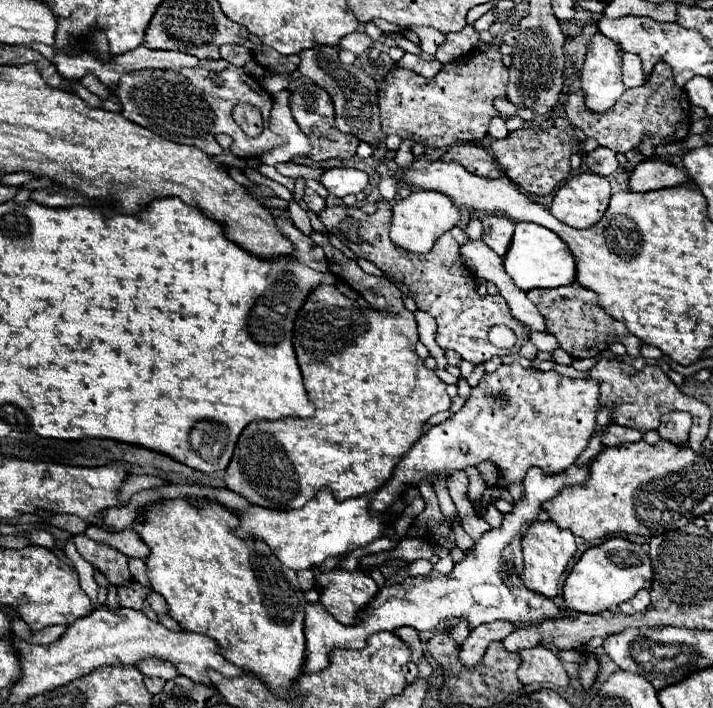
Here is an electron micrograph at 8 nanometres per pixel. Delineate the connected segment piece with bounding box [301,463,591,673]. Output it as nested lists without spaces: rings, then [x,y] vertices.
[[[591,463],[585,465],[571,465],[567,467],[567,471],[555,473],[555,475],[547,475],[545,471],[539,471],[539,467],[531,467],[523,479],[523,495],[521,499],[517,499],[513,503],[513,511],[505,515],[501,527],[491,529],[487,533],[481,535],[481,539],[477,539],[473,543],[473,547],[469,551],[465,551],[465,557],[455,563],[453,571],[449,575],[441,575],[435,569],[425,575],[425,577],[407,577],[403,583],[395,583],[395,585],[385,585],[379,589],[379,593],[369,601],[369,605],[365,609],[359,611],[357,615],[357,623],[355,625],[343,625],[339,623],[333,615],[329,615],[321,603],[307,603],[305,605],[305,639],[307,639],[307,649],[305,649],[305,663],[303,663],[303,671],[301,673],[319,673],[321,669],[327,667],[329,663],[329,653],[331,649],[339,647],[339,649],[363,649],[367,639],[373,633],[379,631],[395,631],[403,625],[409,625],[417,631],[435,631],[439,629],[445,621],[449,619],[465,619],[469,623],[471,629],[479,627],[481,623],[491,623],[491,621],[507,621],[515,627],[523,627],[523,625],[531,625],[531,623],[539,623],[539,621],[547,621],[547,619],[561,619],[561,609],[547,597],[533,593],[525,587],[521,573],[523,573],[523,557],[521,557],[521,525],[525,521],[537,521],[537,515],[541,513],[541,505],[549,499],[555,499],[565,487],[571,485],[579,485],[585,483],[591,475],[589,471]]]

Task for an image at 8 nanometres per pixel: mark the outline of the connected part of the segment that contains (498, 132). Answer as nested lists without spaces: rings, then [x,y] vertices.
[[[495,117],[493,121],[491,121],[491,125],[489,125],[489,135],[493,137],[493,139],[503,139],[503,135],[507,135],[509,131],[507,131],[507,127],[505,127],[505,119],[503,117]]]

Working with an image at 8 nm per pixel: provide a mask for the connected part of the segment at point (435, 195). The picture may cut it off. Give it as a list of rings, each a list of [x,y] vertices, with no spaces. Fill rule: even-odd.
[[[413,191],[407,199],[399,199],[393,205],[391,241],[411,253],[427,253],[445,231],[459,223],[459,217],[459,209],[447,195],[439,191]]]

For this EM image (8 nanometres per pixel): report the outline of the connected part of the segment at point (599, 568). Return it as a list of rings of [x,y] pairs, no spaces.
[[[613,537],[601,545],[587,549],[565,579],[563,603],[577,613],[601,613],[629,601],[639,589],[649,589],[653,567],[645,549],[623,537]]]

